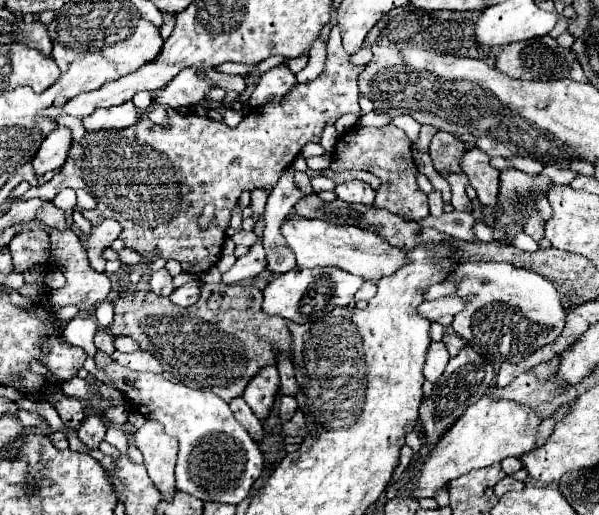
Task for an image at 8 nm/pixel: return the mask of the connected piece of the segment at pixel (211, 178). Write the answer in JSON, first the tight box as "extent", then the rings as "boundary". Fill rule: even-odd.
{"extent":[20,26,362,274],"boundary":[[[332,26],[324,72],[314,82],[298,84],[298,88],[294,88],[282,102],[266,104],[266,106],[250,110],[236,128],[230,128],[224,122],[210,120],[208,116],[180,114],[176,110],[168,112],[172,128],[160,128],[160,126],[154,126],[150,120],[146,120],[146,112],[144,112],[138,124],[132,124],[130,128],[86,132],[80,142],[72,142],[68,160],[62,166],[62,170],[54,174],[54,178],[46,182],[44,186],[30,188],[20,200],[30,200],[30,198],[54,200],[56,194],[64,188],[74,188],[74,190],[84,188],[86,192],[92,192],[92,196],[96,198],[96,208],[82,210],[74,206],[74,210],[82,212],[84,218],[92,222],[92,226],[100,224],[106,218],[114,218],[124,228],[120,238],[124,240],[128,248],[140,254],[146,254],[146,256],[150,256],[156,250],[160,258],[178,260],[184,272],[194,272],[194,274],[206,272],[220,258],[222,242],[226,238],[226,228],[232,216],[232,208],[236,206],[240,194],[244,190],[252,192],[256,188],[270,194],[270,190],[280,180],[282,172],[296,160],[300,150],[308,142],[320,142],[322,130],[328,124],[334,124],[340,116],[350,114],[350,112],[360,114],[360,106],[358,106],[360,90],[356,82],[360,72],[362,72],[362,66],[350,64],[350,54],[344,50],[342,40],[340,40],[340,28]],[[208,202],[212,202],[216,210],[214,210],[210,228],[202,230],[198,226],[198,216]]]}

